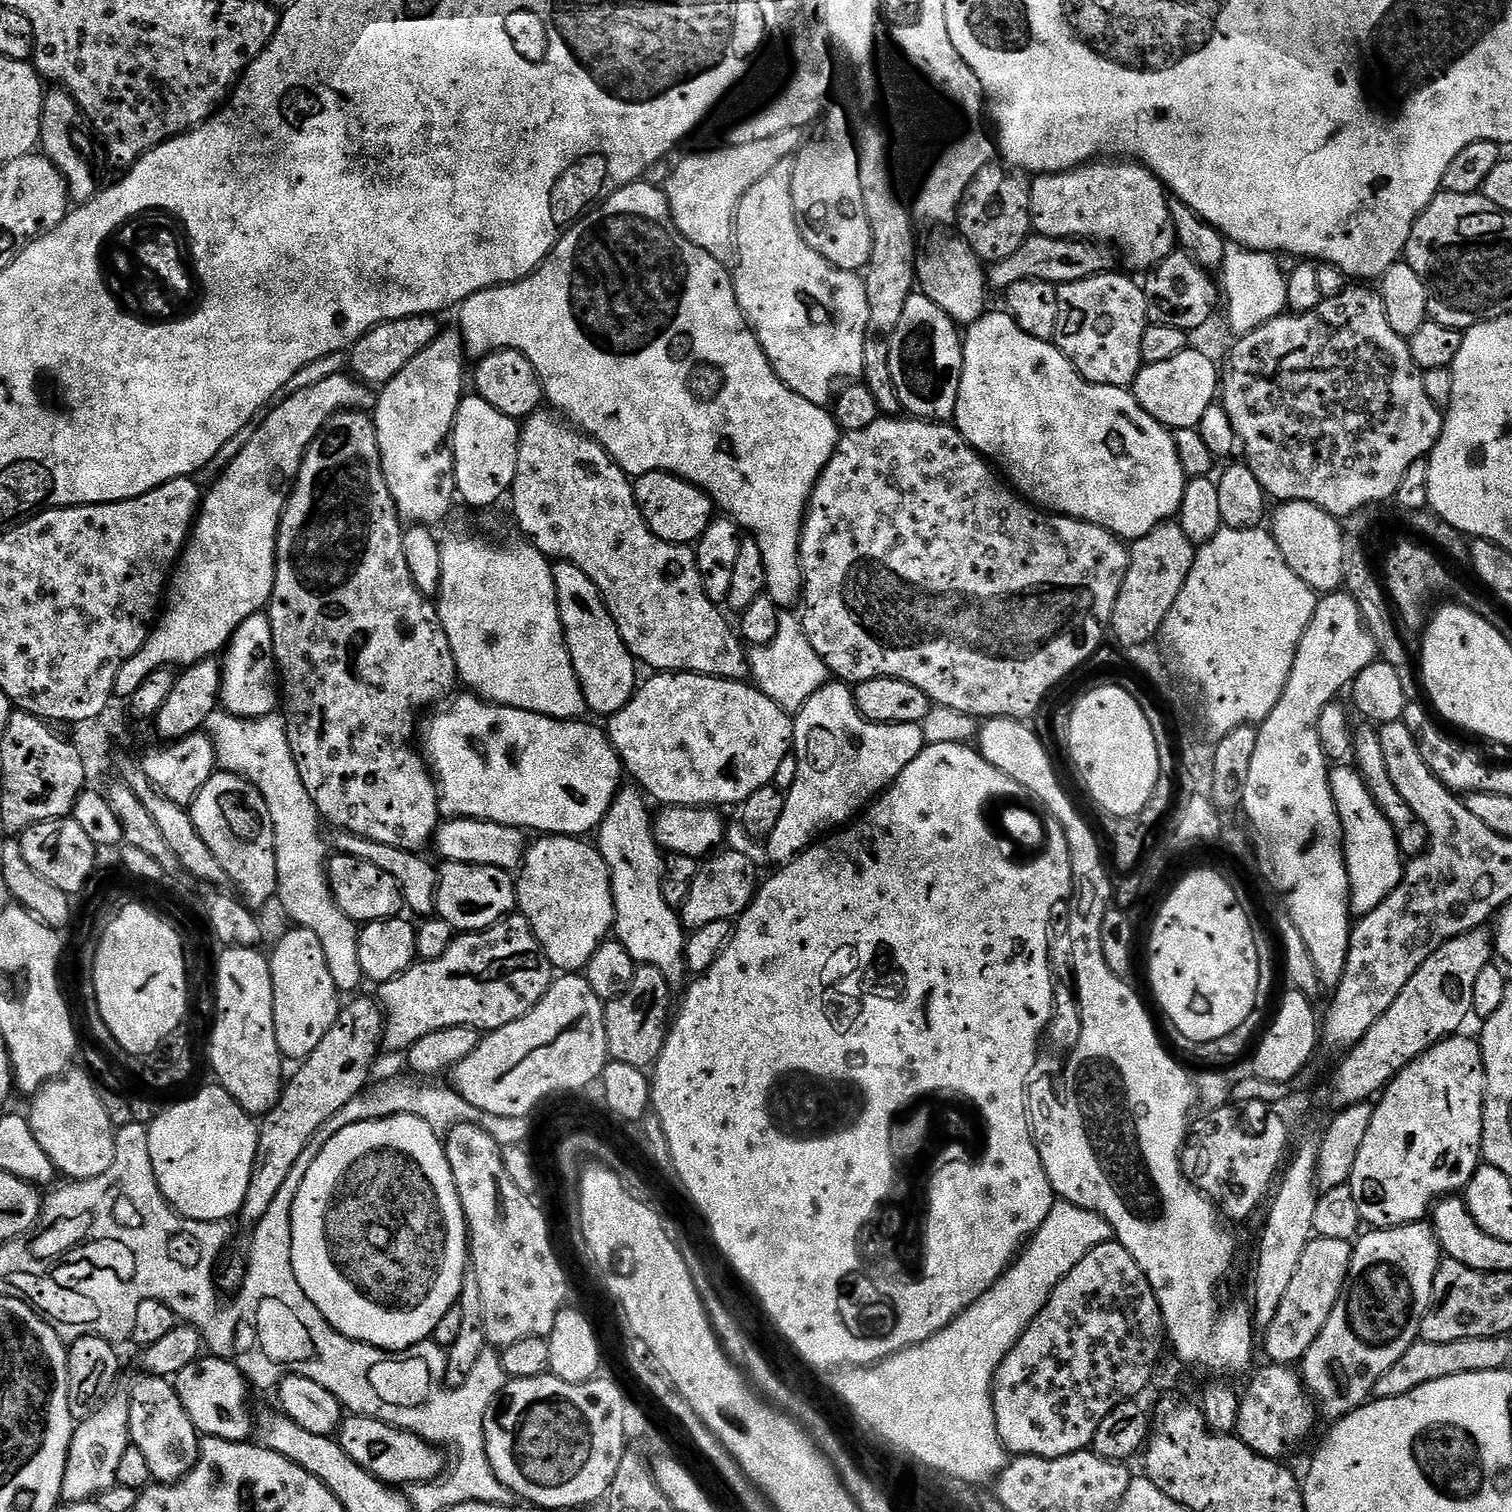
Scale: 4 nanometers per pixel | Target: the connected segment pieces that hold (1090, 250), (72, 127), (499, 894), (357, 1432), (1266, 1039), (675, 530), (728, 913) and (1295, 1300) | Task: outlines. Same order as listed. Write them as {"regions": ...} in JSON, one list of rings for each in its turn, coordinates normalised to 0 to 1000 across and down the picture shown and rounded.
{"regions":[[[[683,155],[676,160],[676,163],[673,163],[673,165],[671,165],[671,168],[668,168],[668,171],[663,171],[653,178],[653,190],[656,192],[659,190],[666,192],[668,189],[679,185],[694,187],[699,189],[708,187],[716,187],[718,184],[726,182],[727,180],[736,179],[735,169],[736,169],[736,167],[728,160],[703,159]]],[[[39,57],[32,58],[29,62],[29,69],[26,76],[26,97],[28,103],[31,103],[33,107],[36,107],[36,110],[38,110],[38,112],[42,116],[42,120],[45,121],[45,126],[48,133],[60,132],[63,129],[65,121],[63,122],[63,111],[61,109],[61,105],[63,103],[63,98],[65,101],[64,93],[48,62],[43,61]]],[[[294,570],[290,572],[288,581],[288,606],[298,610],[302,617],[318,616],[342,603],[341,583],[339,577],[327,573],[313,573],[308,570]]],[[[228,936],[225,940],[224,954],[226,959],[229,959],[229,962],[231,962],[231,964],[234,964],[237,970],[239,970],[239,972],[257,983],[271,983],[287,979],[295,971],[294,961],[289,956],[284,955],[278,950],[267,944],[261,944],[244,937]]],[[[852,655],[844,673],[842,675],[841,673],[837,682],[830,691],[831,699],[828,701],[828,706],[831,708],[829,709],[830,714],[852,717],[859,712],[862,706],[866,706],[867,701],[865,700],[867,700],[870,690],[872,693],[872,669],[870,672],[868,664],[868,662],[860,656]]],[[[428,312],[420,315],[418,323],[419,324],[419,332],[427,348],[433,354],[438,356],[438,358],[453,361],[460,360],[460,358],[463,357],[464,353],[467,353],[467,351],[471,347],[472,343],[471,330],[456,317],[452,317],[442,312]]],[[[479,563],[469,565],[463,571],[462,578],[459,581],[459,586],[456,586],[456,591],[448,602],[450,610],[453,614],[460,615],[470,612],[470,610],[486,609],[499,595],[501,581],[500,582],[500,574],[497,572],[497,567],[492,563]]],[[[870,817],[864,824],[858,840],[846,862],[845,869],[835,882],[836,894],[841,901],[856,903],[862,900],[864,893],[869,890],[869,885],[874,882],[874,877],[877,877],[877,872],[880,872],[880,866],[882,866],[889,853],[895,825],[895,821],[874,817]]]]}

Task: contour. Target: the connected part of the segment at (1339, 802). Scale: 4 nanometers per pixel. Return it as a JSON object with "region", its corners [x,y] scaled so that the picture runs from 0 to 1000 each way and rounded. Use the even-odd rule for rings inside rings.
{"region":[[[892,507],[882,507],[878,514],[882,533],[889,550],[889,569],[893,583],[892,595],[895,604],[900,606],[911,601],[923,588],[929,580],[930,569],[917,538],[910,532],[899,511],[896,507],[889,507]]]}

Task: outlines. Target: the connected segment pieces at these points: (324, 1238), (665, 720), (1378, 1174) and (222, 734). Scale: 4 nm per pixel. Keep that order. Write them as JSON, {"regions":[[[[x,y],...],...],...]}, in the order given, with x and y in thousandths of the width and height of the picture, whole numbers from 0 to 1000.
{"regions":[[[[259,738],[245,742],[237,742],[234,745],[229,745],[214,760],[208,766],[205,774],[202,774],[202,779],[200,779],[200,784],[194,792],[193,801],[193,837],[197,845],[197,851],[202,853],[202,858],[213,866],[213,872],[221,877],[229,885],[253,892],[255,894],[268,894],[274,889],[281,888],[285,884],[287,877],[295,870],[295,866],[302,864],[307,841],[311,837],[311,818],[310,810],[307,808],[306,795],[303,792],[303,787],[300,784],[300,776],[298,774],[298,769],[294,763],[294,754],[279,739],[273,738]]],[[[434,444],[424,452],[421,458],[405,474],[401,474],[402,490],[406,493],[413,510],[437,533],[473,534],[476,532],[491,532],[499,522],[511,518],[517,501],[525,495],[524,474],[507,459],[491,450],[479,450],[461,444]]],[[[969,684],[958,685],[952,688],[948,693],[944,693],[935,702],[929,706],[922,714],[918,716],[914,724],[909,728],[907,733],[906,747],[903,747],[903,753],[901,753],[901,758],[898,761],[898,766],[896,769],[896,774],[893,785],[896,790],[896,795],[898,795],[898,803],[903,810],[911,812],[926,812],[928,810],[936,810],[941,808],[946,802],[948,797],[971,785],[972,779],[979,772],[980,747],[981,747],[981,700],[979,696],[978,690]]],[[[144,470],[136,475],[134,483],[142,493],[144,509],[153,511],[166,517],[173,525],[176,536],[179,536],[184,573],[184,596],[188,600],[188,604],[193,608],[194,612],[208,615],[210,623],[213,623],[216,639],[218,639],[218,645],[221,646],[222,653],[228,657],[235,657],[235,653],[242,648],[239,636],[237,636],[238,614],[235,609],[226,604],[217,585],[218,561],[216,553],[214,556],[212,551],[213,540],[208,533],[208,528],[205,528],[200,517],[200,512],[197,512],[197,504],[194,504],[194,496],[192,496],[187,473],[163,476],[161,474],[153,474]]]]}

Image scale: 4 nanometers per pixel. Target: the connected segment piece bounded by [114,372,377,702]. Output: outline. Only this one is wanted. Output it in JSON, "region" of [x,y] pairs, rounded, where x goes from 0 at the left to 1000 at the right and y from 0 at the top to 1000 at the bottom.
{"region":[[[222,246],[220,249],[208,253],[208,255],[202,258],[190,259],[169,281],[165,292],[163,292],[159,300],[151,306],[150,310],[137,323],[127,354],[124,355],[124,360],[112,382],[110,396],[107,399],[107,407],[99,417],[94,430],[89,433],[89,435],[86,435],[81,440],[81,443],[78,443],[78,448],[75,451],[75,460],[77,464],[87,464],[91,454],[94,454],[94,451],[97,451],[97,448],[99,448],[102,443],[117,440],[116,439],[130,439],[132,437],[147,432],[157,414],[163,411],[163,409],[174,405],[177,403],[183,382],[183,359],[185,343],[190,328],[193,326],[193,321],[198,312],[202,298],[218,276],[225,272],[248,271],[249,263],[249,260],[235,249]]]}

